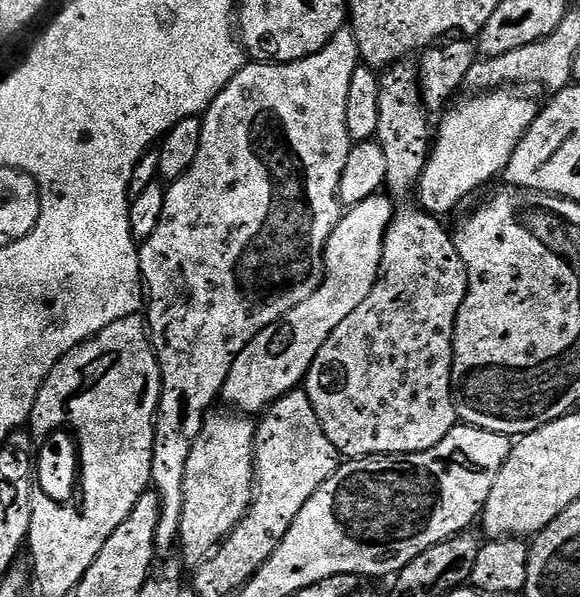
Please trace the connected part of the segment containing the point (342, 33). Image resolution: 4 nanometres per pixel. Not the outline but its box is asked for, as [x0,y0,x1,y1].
[138,26,360,554]

